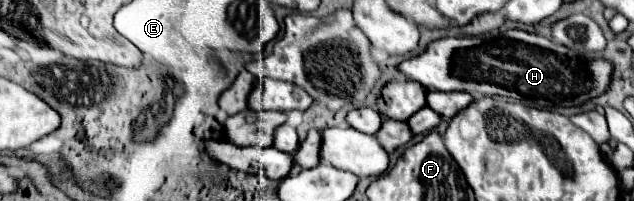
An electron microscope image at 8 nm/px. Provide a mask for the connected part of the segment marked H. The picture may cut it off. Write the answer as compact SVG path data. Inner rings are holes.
M511 29L485 37L447 37L433 41L429 49L397 65L397 71L425 89L465 91L475 97L503 95L529 107L555 109L577 107L601 95L611 77L611 63L605 59L585 59L575 51L557 45L541 35Z

